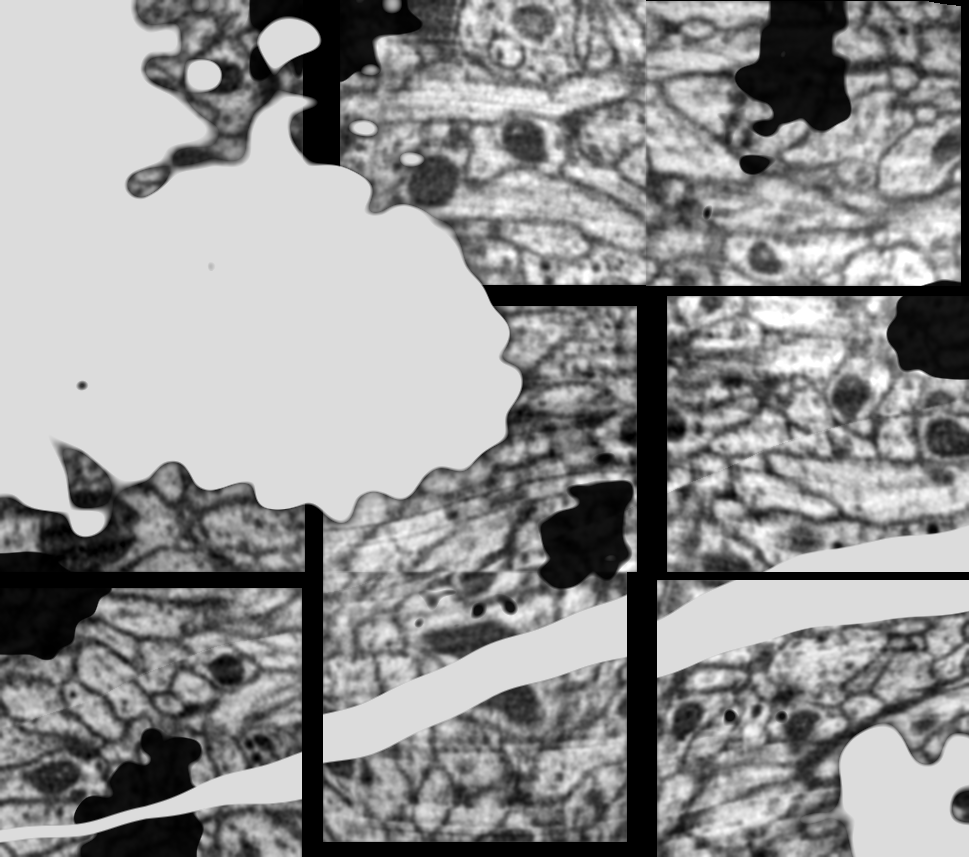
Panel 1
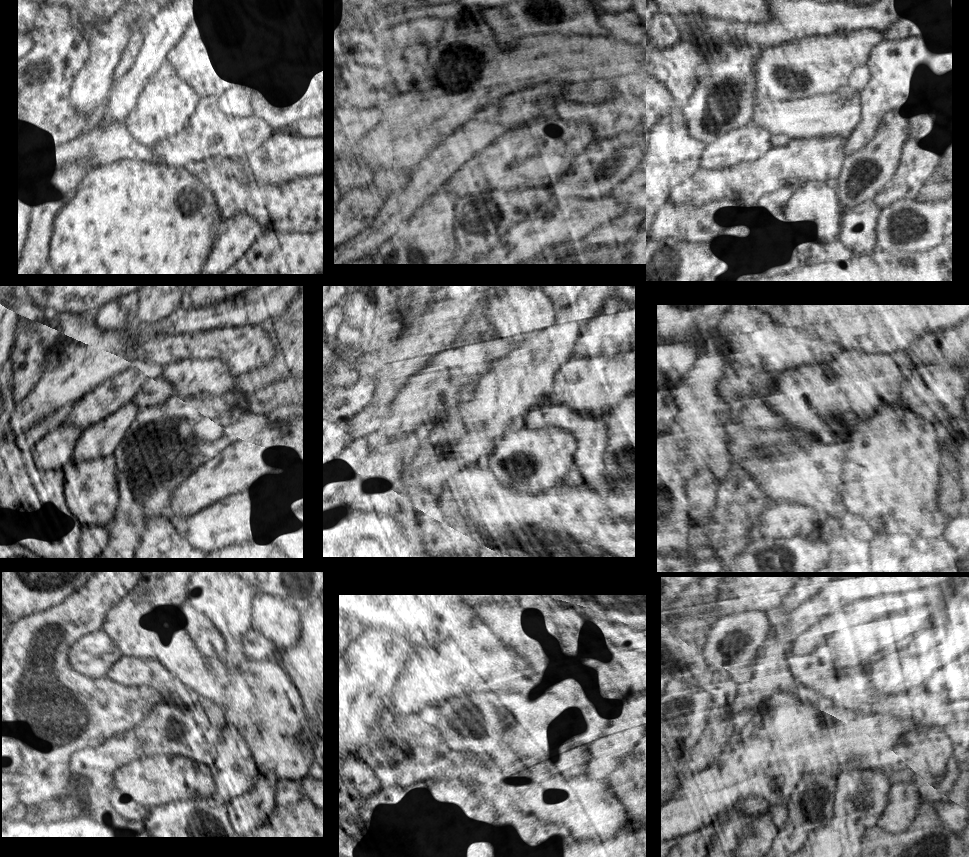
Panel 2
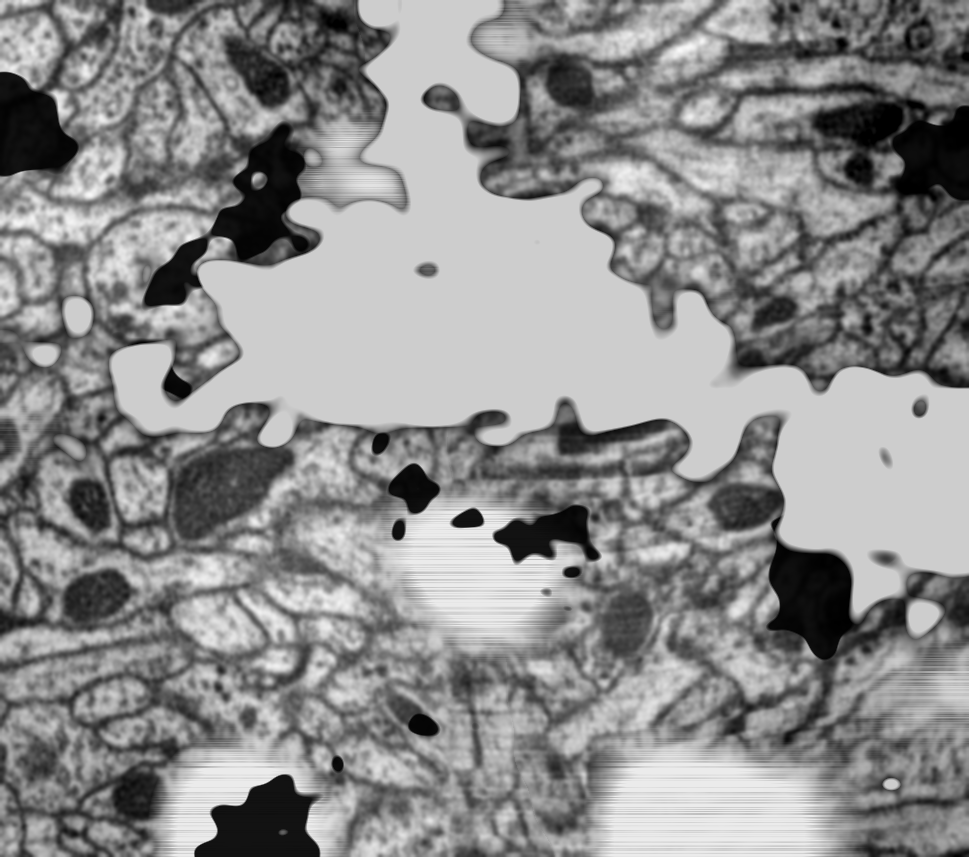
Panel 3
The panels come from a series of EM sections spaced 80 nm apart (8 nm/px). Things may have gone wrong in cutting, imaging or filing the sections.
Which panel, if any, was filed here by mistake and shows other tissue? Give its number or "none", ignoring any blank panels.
none

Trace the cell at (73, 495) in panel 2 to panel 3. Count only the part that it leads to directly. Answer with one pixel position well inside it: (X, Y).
(139, 483)

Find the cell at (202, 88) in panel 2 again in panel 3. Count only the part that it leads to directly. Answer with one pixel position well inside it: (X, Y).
(253, 92)

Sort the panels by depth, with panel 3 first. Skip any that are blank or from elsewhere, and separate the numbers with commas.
3, 1, 2

